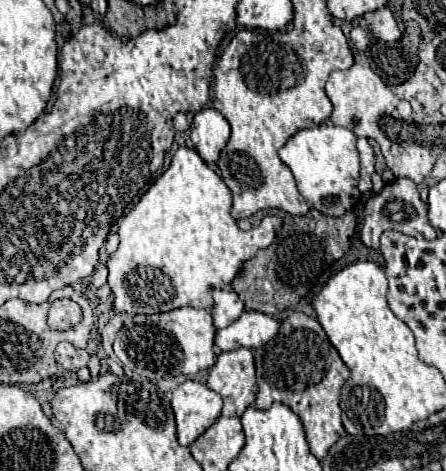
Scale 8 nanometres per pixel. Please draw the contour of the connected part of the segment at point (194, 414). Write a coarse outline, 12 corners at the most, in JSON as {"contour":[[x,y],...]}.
{"contour":[[185,381],[171,407],[179,443],[191,445],[221,415],[207,385]]}

